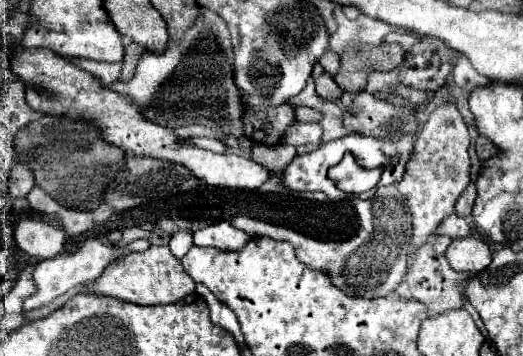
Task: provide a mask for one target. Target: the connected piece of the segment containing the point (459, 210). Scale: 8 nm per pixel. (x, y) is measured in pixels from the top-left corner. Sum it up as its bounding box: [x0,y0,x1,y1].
[456,182,476,218]

